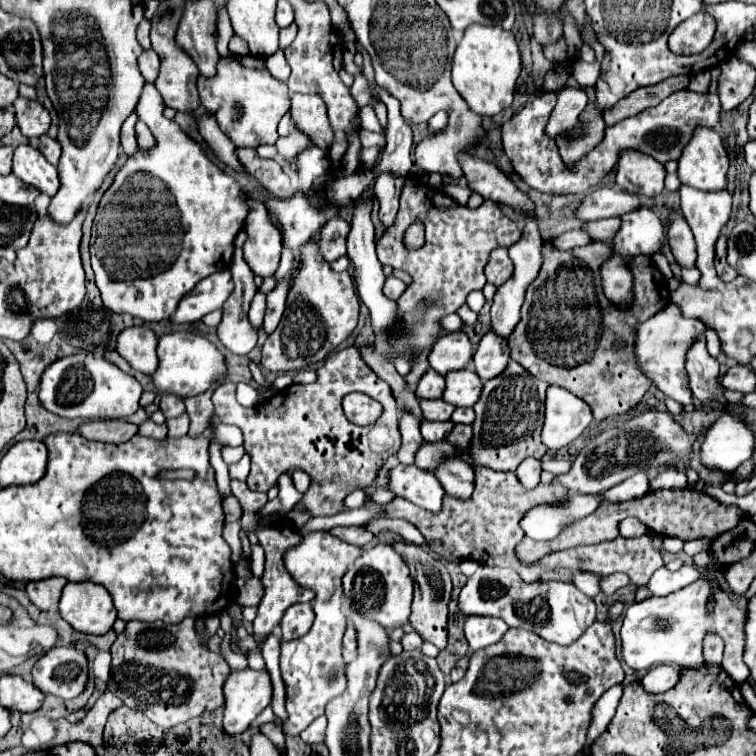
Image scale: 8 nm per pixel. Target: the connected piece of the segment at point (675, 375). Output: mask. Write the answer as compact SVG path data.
M668 303L664 311L656 313L652 319L638 323L636 327L636 343L634 353L638 357L640 371L652 379L652 383L670 399L678 401L680 405L692 403L692 391L688 387L688 375L684 369L686 363L686 351L694 345L694 339L706 333L706 325L698 319L686 319L682 317L682 311L678 311L676 303Z

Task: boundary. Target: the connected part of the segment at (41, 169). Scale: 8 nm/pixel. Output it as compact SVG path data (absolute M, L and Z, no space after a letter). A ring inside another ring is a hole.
M20 145L14 149L12 173L18 179L22 179L24 183L36 187L38 191L42 191L50 197L56 195L56 191L60 187L58 169L54 165L50 165L44 159L44 155L30 145Z

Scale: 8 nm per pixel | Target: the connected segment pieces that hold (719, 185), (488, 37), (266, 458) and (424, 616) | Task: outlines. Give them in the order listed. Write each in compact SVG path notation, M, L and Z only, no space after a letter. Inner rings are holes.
M700 127L684 147L678 163L678 177L684 185L700 191L726 189L730 157L718 131Z
M474 25L464 31L464 37L454 53L452 83L474 113L496 115L512 103L520 71L522 61L514 35L510 31L504 31L502 27Z
M346 347L346 349L340 349L338 353L328 355L324 365L318 367L316 375L318 375L318 379L314 383L310 383L310 385L294 383L288 389L274 395L272 401L266 401L266 403L250 407L250 409L244 409L236 401L236 383L222 383L214 391L216 417L222 423L240 427L240 431L244 433L244 449L246 449L246 453L252 455L252 469L246 479L248 487L252 491L267 492L282 473L291 473L297 469L308 471L312 477L312 486L303 495L300 503L312 517L342 513L346 495L350 495L356 489L364 489L364 487L372 485L376 479L376 473L380 471L384 461L390 455L396 455L400 449L398 405L394 401L394 395L392 395L390 387L360 359L356 347ZM352 391L366 393L366 395L378 399L380 403L384 403L384 413L376 423L372 423L368 427L358 427L346 419L346 415L342 411L342 399L346 393L352 393Z
M394 541L392 547L404 559L408 569L412 569L410 571L412 579L414 579L414 603L412 603L412 615L410 615L412 627L428 643L434 643L438 649L444 649L446 647L446 633L448 633L448 629L446 629L446 625L448 625L448 603L450 603L450 595L452 595L452 579L446 571L446 565L442 561L436 561L422 547L408 545L406 541ZM434 575L438 575L438 581Z

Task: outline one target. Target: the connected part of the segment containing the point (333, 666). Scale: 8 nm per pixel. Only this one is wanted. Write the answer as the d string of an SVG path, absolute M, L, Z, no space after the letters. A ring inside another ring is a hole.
M316 531L304 535L304 541L286 551L284 563L290 575L306 589L316 593L312 601L316 621L312 629L294 641L280 643L280 669L282 679L288 685L288 699L286 711L288 721L284 721L286 735L302 733L316 717L324 715L324 707L330 699L346 689L346 663L342 659L342 635L346 629L346 617L340 611L342 605L342 575L348 565L356 561L362 553L360 547L340 541L338 537L330 535L328 531Z

